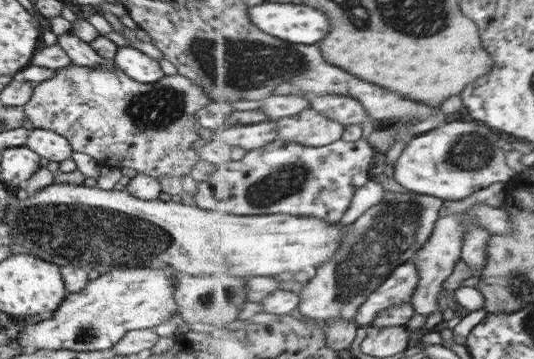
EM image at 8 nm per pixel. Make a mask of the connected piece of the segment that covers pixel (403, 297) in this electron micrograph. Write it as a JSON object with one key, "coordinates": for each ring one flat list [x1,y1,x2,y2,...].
{"coordinates":[[414,259,400,265,376,291,367,297,356,315,356,322,361,327,368,327,382,311,412,303,412,296,419,281,420,274]]}

